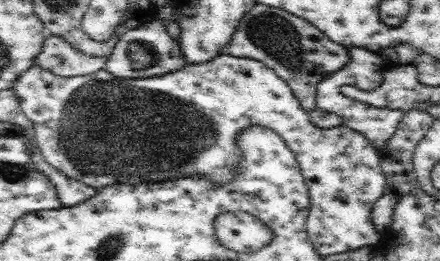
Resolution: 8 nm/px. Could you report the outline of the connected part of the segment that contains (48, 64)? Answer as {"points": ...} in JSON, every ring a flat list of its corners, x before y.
{"points":[[48,36,44,40,42,50,34,58,34,64,40,68,50,70,56,76,84,76,84,74,94,74,104,70,108,58,96,58,96,56,86,56,78,50,74,50,62,36]]}

